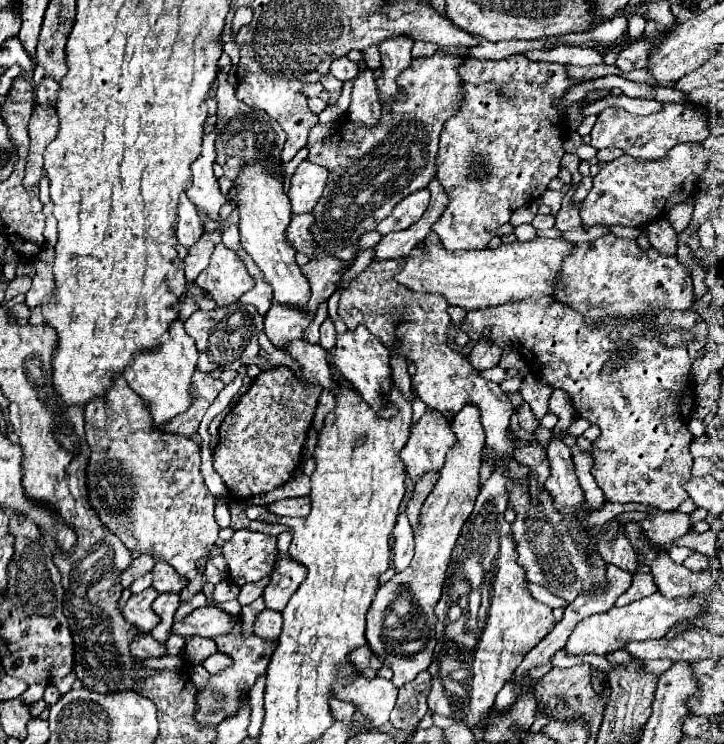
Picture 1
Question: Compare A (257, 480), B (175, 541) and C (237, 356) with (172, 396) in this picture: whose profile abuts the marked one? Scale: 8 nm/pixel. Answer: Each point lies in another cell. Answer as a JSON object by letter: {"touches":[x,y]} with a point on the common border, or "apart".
{"A":"apart","B":{"touches":[143,400]},"C":{"touches":[194,343]}}

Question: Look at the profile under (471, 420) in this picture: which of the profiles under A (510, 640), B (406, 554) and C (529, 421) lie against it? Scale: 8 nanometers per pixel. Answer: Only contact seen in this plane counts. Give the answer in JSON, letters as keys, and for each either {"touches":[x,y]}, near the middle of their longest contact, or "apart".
{"A":{"touches":[450,558]},"B":{"touches":[413,555]},"C":"apart"}

